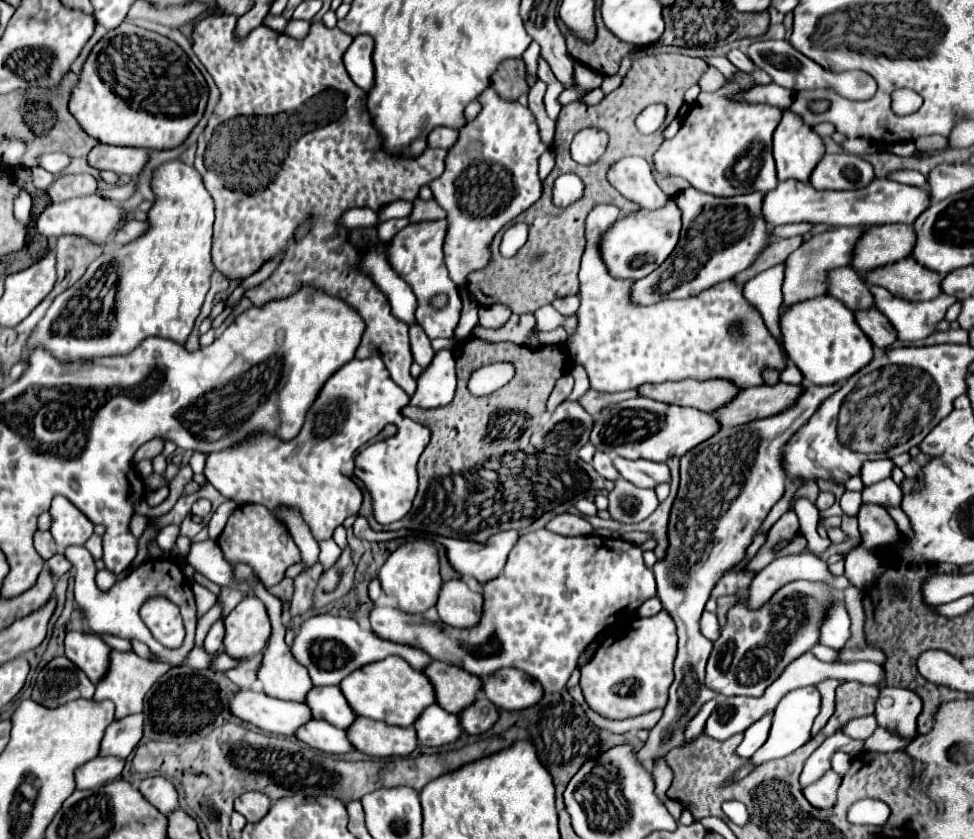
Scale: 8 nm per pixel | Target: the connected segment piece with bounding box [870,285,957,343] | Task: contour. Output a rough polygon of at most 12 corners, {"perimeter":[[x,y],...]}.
{"perimeter":[[870,285],[876,307],[907,343],[933,334],[956,297],[912,303]]}

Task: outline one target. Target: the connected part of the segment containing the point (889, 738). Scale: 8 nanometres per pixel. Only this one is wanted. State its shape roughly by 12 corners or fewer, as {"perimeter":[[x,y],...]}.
{"perimeter":[[878,727],[862,751],[898,751],[906,739]]}

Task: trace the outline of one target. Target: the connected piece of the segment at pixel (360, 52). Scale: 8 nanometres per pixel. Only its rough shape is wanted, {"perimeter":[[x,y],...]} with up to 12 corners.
{"perimeter":[[368,35],[354,37],[344,55],[346,71],[364,91],[374,87]]}

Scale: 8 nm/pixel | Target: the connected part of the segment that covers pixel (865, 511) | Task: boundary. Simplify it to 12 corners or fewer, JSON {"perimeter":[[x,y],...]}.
{"perimeter":[[862,505],[862,545],[882,549],[900,539],[886,509]]}

